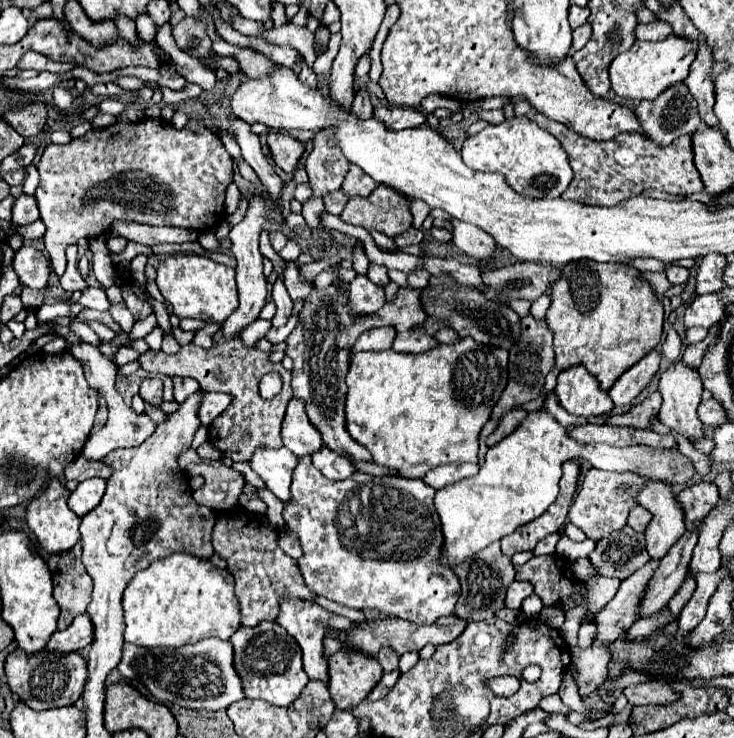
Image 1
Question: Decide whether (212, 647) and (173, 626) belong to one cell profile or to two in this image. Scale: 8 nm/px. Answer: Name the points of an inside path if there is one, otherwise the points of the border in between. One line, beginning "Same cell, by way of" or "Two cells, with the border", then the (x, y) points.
Two cells, with the border (124, 642), (136, 644), (143, 648), (163, 647), (175, 649), (189, 644), (196, 644), (212, 637), (221, 638), (221, 640), (229, 639)

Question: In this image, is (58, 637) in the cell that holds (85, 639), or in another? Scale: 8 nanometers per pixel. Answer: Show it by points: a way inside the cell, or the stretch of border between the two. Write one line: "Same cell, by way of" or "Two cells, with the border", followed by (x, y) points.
Same cell, by way of (81, 644)

